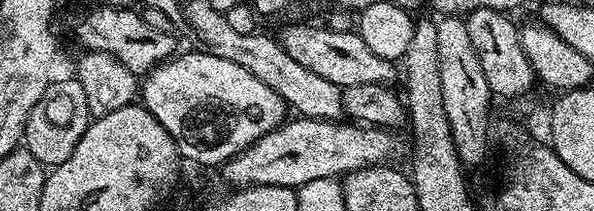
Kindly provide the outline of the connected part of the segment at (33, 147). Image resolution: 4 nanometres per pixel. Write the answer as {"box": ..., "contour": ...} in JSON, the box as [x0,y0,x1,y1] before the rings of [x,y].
{"box":[22,78,93,166],"contour":[[[74,78],[59,80],[49,84],[46,94],[42,94],[34,110],[30,110],[30,118],[26,118],[26,130],[22,141],[23,147],[45,166],[66,162],[78,146],[78,142],[82,141],[82,136],[86,134],[88,125],[93,119],[90,106],[86,106],[86,94],[80,83]]]}

